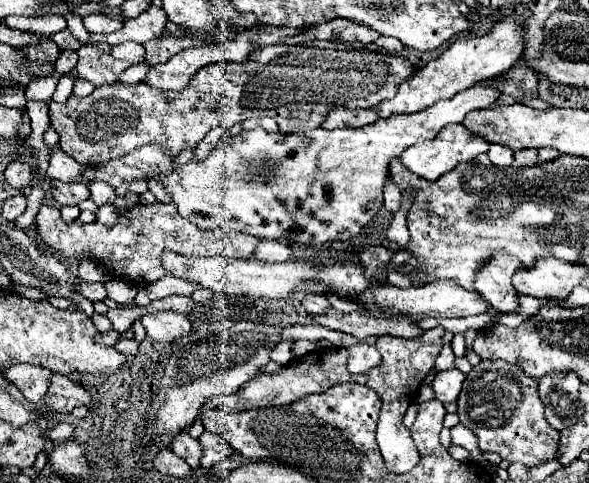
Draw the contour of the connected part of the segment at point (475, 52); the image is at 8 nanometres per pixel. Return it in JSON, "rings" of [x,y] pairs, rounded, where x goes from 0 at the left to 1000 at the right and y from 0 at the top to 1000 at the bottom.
{"rings":[[[861,37],[861,41],[847,41],[834,54],[830,70],[823,75],[786,75],[779,83],[772,83],[745,120],[735,120],[725,128],[725,137],[718,137],[715,145],[708,145],[701,157],[694,157],[681,178],[671,203],[643,211],[640,219],[630,224],[610,224],[610,228],[582,228],[582,224],[569,224],[559,232],[555,248],[548,253],[552,269],[572,269],[572,265],[613,265],[623,257],[633,257],[647,244],[660,244],[667,236],[701,236],[701,232],[715,232],[718,224],[728,224],[732,215],[766,203],[769,195],[800,182],[810,170],[820,166],[834,166],[854,149],[861,149],[861,141],[868,141],[881,116],[888,112],[891,99],[891,75],[895,62],[891,54],[878,41],[878,37]]]}

